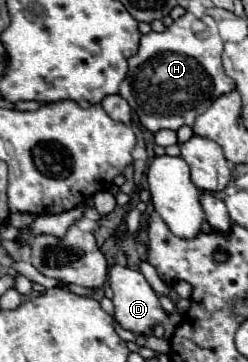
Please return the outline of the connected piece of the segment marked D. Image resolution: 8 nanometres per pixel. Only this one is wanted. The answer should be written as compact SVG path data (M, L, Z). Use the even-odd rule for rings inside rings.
M114 265L110 269L110 279L108 279L108 285L112 287L114 291L114 307L116 307L116 321L128 329L128 331L134 331L134 333L140 333L140 335L146 335L150 333L150 329L154 325L164 325L164 339L170 341L176 325L182 321L182 315L180 313L166 313L160 305L160 299L156 295L156 291L148 285L146 277L138 271L138 269L130 269L130 267L120 267L120 265Z

